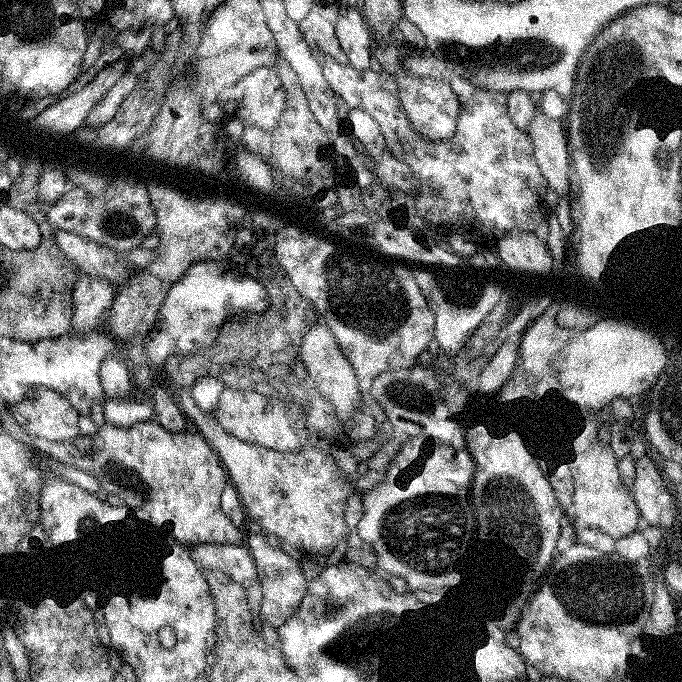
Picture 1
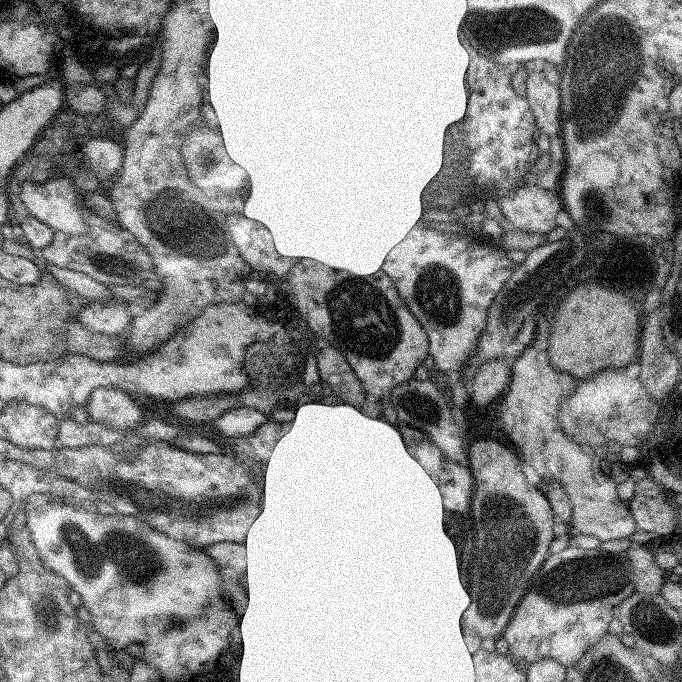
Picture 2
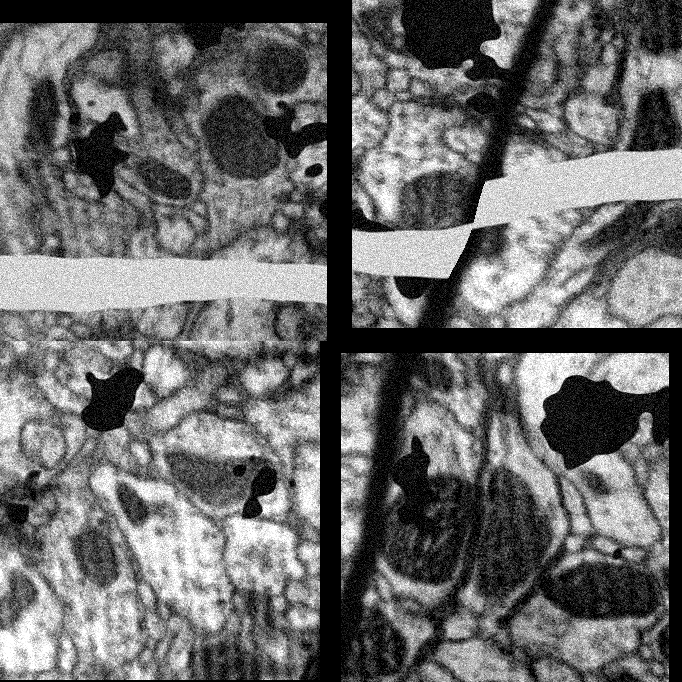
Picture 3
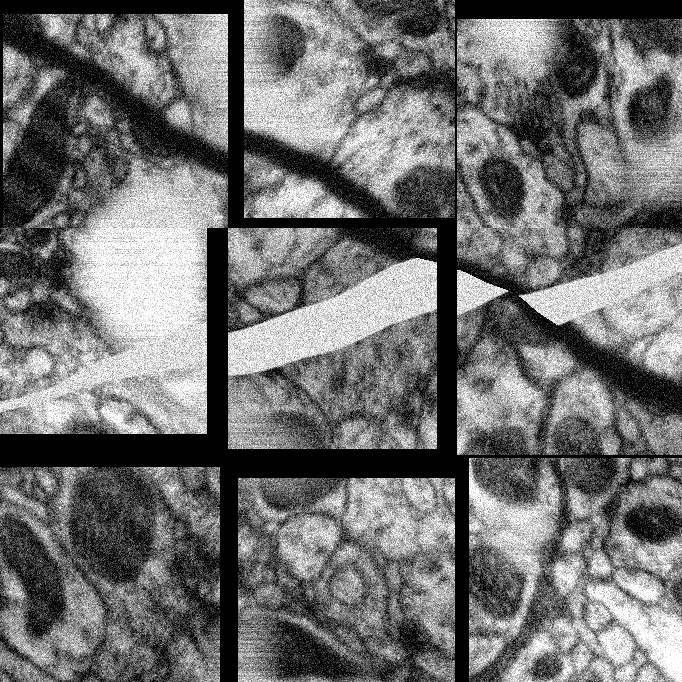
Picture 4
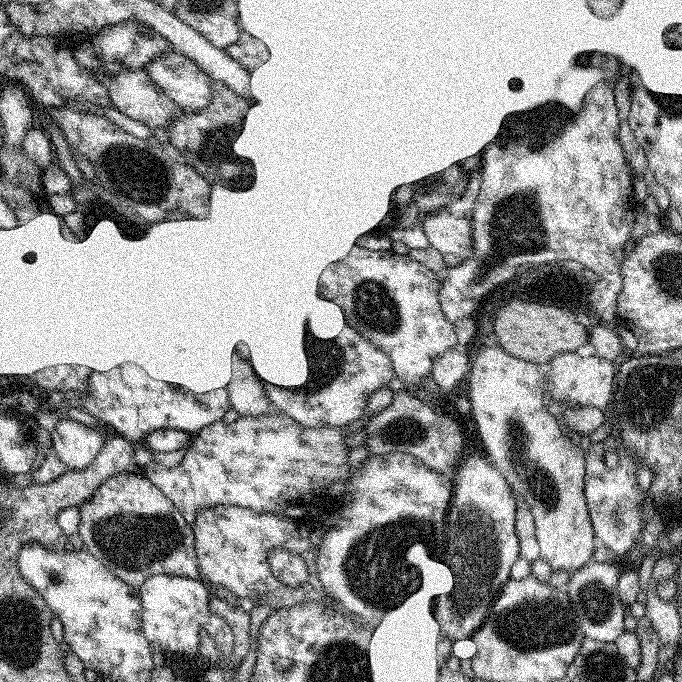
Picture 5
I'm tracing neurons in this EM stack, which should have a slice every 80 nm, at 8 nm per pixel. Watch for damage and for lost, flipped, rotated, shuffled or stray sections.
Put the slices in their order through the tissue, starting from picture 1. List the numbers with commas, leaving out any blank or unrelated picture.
1, 2, 3, 5, 4

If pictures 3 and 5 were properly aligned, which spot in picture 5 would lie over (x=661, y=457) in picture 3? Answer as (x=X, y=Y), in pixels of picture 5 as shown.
(x=603, y=445)

